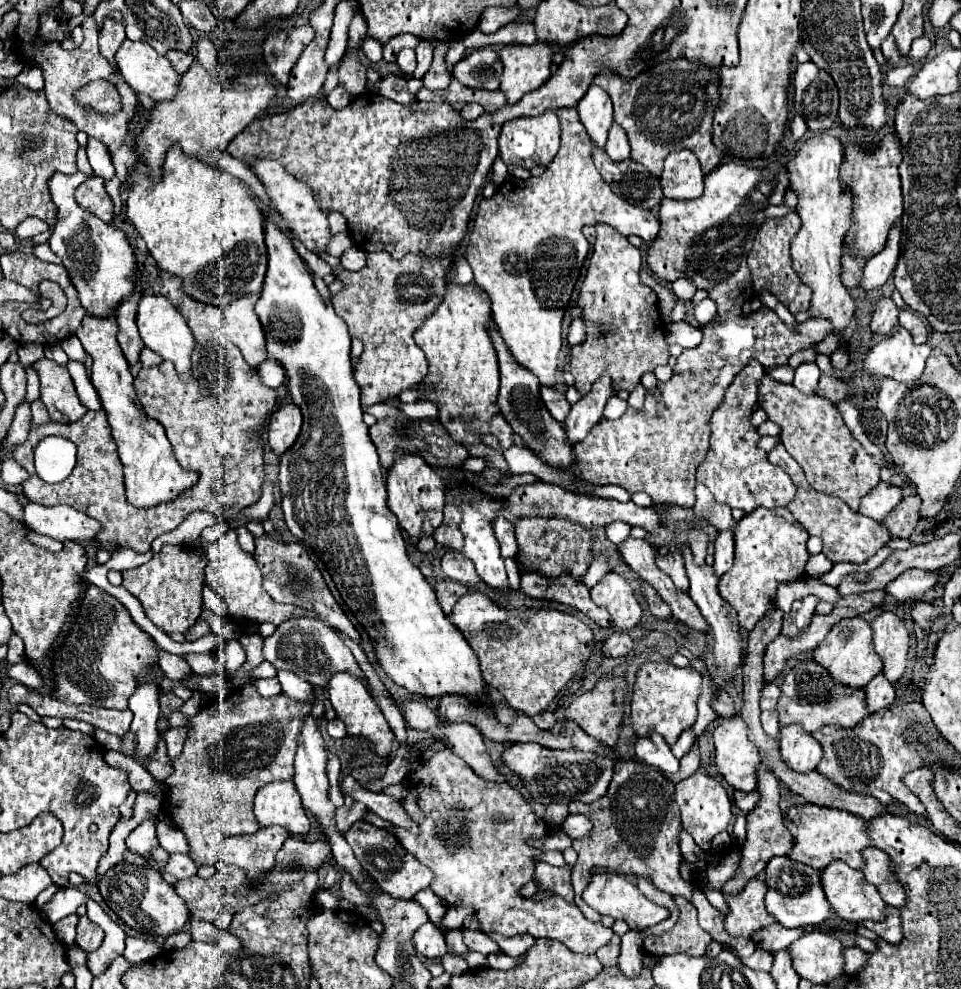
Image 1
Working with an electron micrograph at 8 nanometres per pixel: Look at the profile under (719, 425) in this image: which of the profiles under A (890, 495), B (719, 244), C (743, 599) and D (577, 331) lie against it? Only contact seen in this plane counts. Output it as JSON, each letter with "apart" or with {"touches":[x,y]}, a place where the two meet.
{"A":"apart","B":{"touches":[719,406]},"C":{"touches":[765,507]},"D":"apart"}

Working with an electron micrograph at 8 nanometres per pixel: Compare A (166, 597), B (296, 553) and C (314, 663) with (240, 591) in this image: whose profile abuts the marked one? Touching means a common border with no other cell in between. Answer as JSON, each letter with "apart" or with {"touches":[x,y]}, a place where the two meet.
{"A":{"touches":[205,567]},"B":{"touches":[273,598]},"C":{"touches":[297,617]}}

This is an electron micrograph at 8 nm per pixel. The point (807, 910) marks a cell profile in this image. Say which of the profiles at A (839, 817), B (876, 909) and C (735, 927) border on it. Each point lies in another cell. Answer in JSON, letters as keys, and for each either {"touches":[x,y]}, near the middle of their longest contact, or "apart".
{"A":{"touches":[802,863]},"B":{"touches":[825,894]},"C":{"touches":[765,904]}}

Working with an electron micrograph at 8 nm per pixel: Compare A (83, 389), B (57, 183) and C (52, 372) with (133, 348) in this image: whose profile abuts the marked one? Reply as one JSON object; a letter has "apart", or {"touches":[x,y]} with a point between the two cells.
{"A":"apart","B":{"touches":[131,294]},"C":"apart"}

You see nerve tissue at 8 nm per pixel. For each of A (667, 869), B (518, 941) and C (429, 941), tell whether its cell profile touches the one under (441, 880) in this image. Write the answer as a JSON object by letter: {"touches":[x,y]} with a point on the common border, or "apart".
{"A":{"touches":[584,915]},"B":{"touches":[512,935]},"C":"apart"}

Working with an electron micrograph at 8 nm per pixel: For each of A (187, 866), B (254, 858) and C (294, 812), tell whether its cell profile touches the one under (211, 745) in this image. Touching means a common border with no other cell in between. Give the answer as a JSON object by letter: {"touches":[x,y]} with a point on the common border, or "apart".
{"A":{"touches":[192,860]},"B":{"touches":[235,835]},"C":{"touches":[257,792]}}

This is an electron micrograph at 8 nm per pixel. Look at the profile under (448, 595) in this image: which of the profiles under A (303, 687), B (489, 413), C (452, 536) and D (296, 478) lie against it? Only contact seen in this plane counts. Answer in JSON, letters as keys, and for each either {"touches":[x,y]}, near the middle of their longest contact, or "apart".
{"A":"apart","B":"apart","C":"apart","D":{"touches":[437,601]}}

